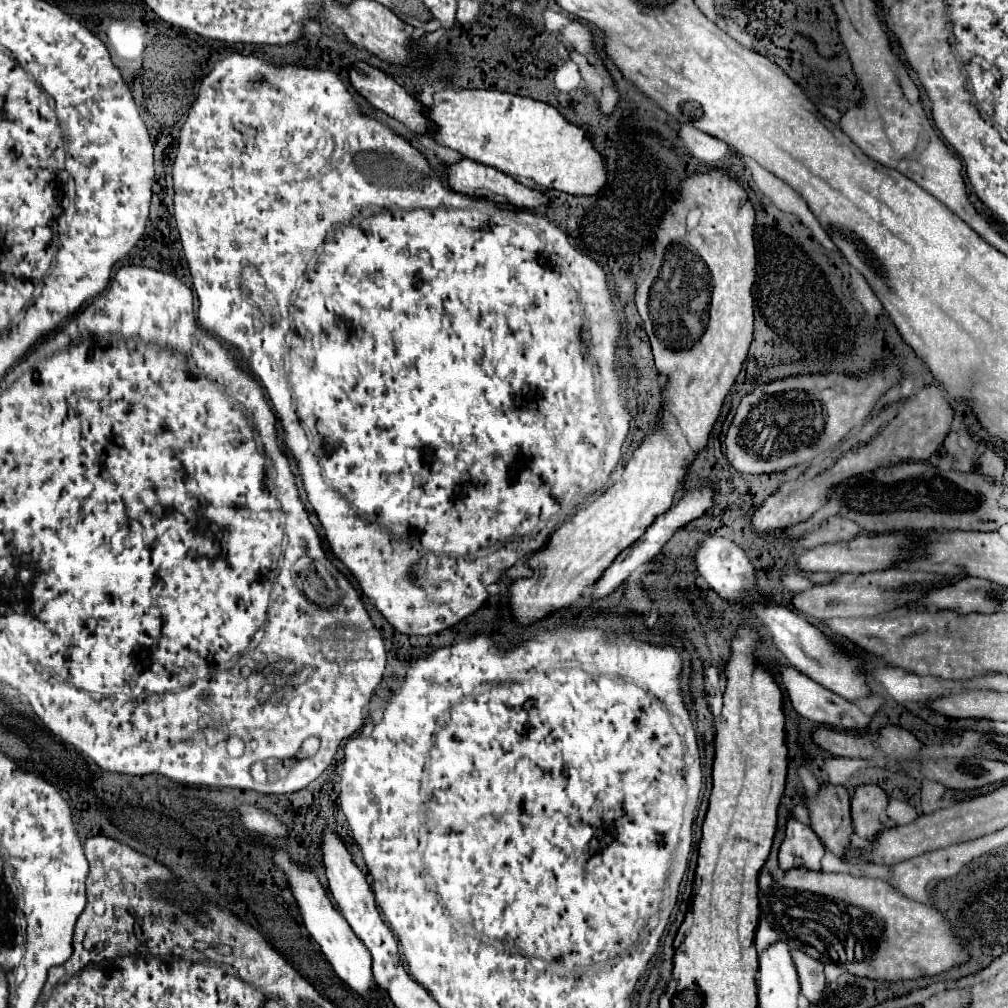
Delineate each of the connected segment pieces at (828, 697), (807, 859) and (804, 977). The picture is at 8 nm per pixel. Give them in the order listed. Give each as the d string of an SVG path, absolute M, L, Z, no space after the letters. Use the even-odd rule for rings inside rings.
M781 666L779 676L783 680L783 686L785 686L785 690L789 694L789 700L791 700L797 714L801 714L801 716L805 716L813 722L825 722L829 726L837 726L837 728L845 728L845 730L853 730L853 728L863 730L869 724L869 716L863 714L855 704L851 704L849 700L841 698L839 694L823 688L821 684L817 684L809 676L795 670L793 666Z
M793 814L787 816L787 828L785 828L785 840L779 848L779 868L809 868L809 870L821 870L819 862L823 858L823 844L819 842L817 834L803 822L799 822Z
M791 950L793 964L797 968L797 976L801 982L801 994L809 1002L819 1002L823 998L825 990L825 976L823 976L823 964L817 962L815 958L809 958L801 950Z

